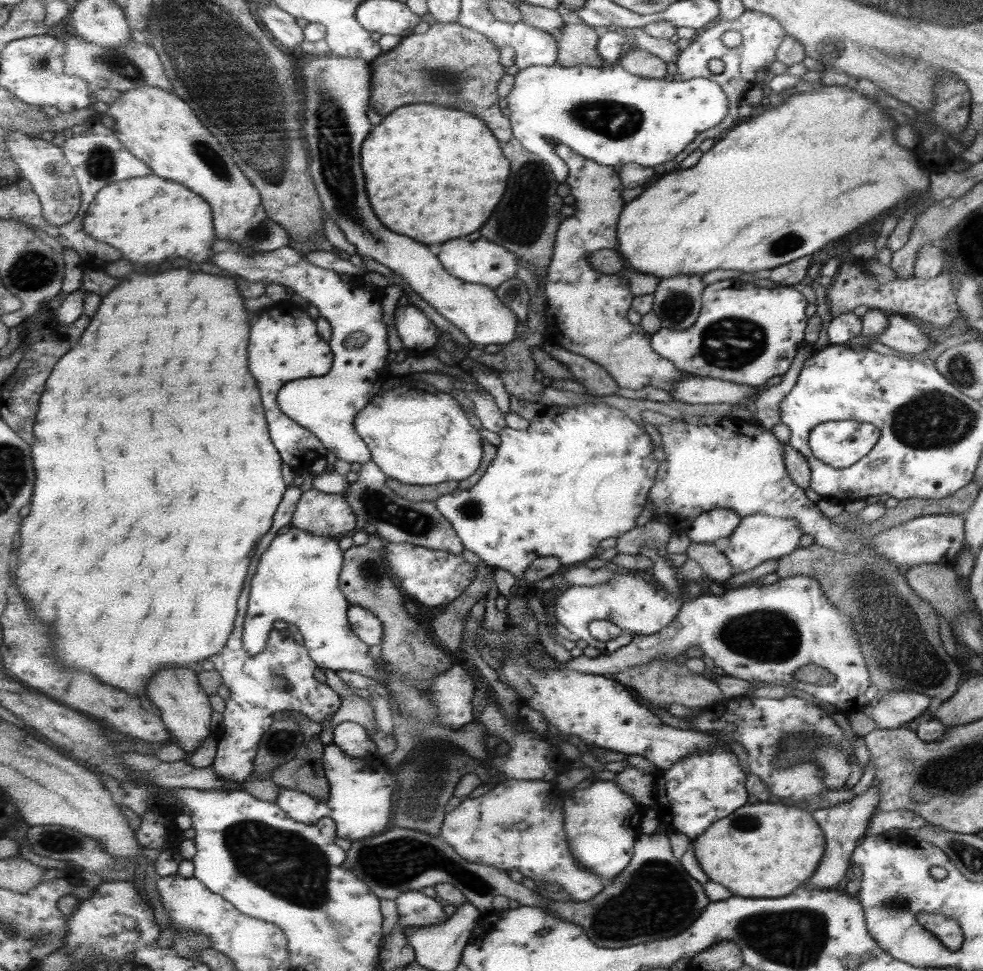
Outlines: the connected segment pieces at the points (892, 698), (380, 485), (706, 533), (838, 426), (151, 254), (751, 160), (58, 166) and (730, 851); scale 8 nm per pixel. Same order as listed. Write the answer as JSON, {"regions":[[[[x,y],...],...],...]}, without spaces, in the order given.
{"regions":[[[[889,692],[882,695],[876,706],[867,705],[863,710],[880,729],[894,729],[918,718],[928,710],[931,698],[912,692]]],[[[376,462],[363,464],[359,479],[347,487],[346,498],[353,505],[354,512],[362,523],[377,531],[387,542],[408,542],[430,550],[443,550],[462,555],[466,550],[465,542],[446,514],[434,501],[412,501],[400,496],[389,485],[390,476],[382,472]]],[[[716,508],[697,516],[688,533],[693,542],[713,543],[732,535],[740,522],[741,517],[732,508]]],[[[828,421],[812,428],[811,444],[818,449],[821,457],[828,461],[829,466],[849,468],[868,454],[879,439],[880,431],[870,423],[858,421]]],[[[156,173],[138,180],[110,183],[98,193],[84,220],[85,230],[90,235],[120,248],[126,252],[124,258],[140,268],[174,262],[176,258],[192,258],[194,262],[210,264],[217,243],[213,205],[192,188],[160,178]]],[[[822,86],[822,90],[810,92],[798,92],[792,94],[789,100],[784,100],[782,106],[762,112],[756,118],[746,118],[742,124],[738,124],[720,138],[720,142],[704,152],[704,156],[688,169],[676,169],[673,172],[664,174],[654,181],[648,192],[627,203],[625,211],[622,212],[621,223],[618,228],[622,255],[626,257],[628,267],[634,267],[638,271],[658,275],[660,278],[676,277],[678,275],[704,275],[710,270],[722,268],[722,270],[742,270],[742,272],[756,272],[756,270],[771,270],[777,266],[792,262],[803,256],[813,255],[816,250],[826,246],[832,240],[842,238],[844,234],[860,228],[866,222],[874,222],[884,219],[887,211],[895,209],[898,204],[906,204],[908,198],[916,192],[926,192],[930,186],[930,172],[919,162],[917,150],[910,150],[904,146],[898,146],[892,138],[894,124],[890,118],[880,110],[872,98],[864,98],[858,92],[852,92],[848,86]]],[[[12,132],[9,137],[10,152],[21,166],[24,180],[30,180],[41,197],[45,216],[54,226],[70,224],[80,214],[83,205],[83,190],[74,165],[66,156],[65,149],[42,137],[32,137],[24,132]]],[[[766,802],[738,808],[734,816],[718,820],[706,836],[698,836],[694,842],[696,856],[708,878],[712,874],[714,882],[724,884],[732,894],[750,898],[790,894],[814,874],[826,847],[824,834],[810,812]]]]}

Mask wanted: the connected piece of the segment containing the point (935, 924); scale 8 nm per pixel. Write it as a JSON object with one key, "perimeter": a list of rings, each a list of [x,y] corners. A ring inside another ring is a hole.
{"perimeter":[[[918,912],[917,919],[922,927],[930,931],[950,951],[956,952],[962,947],[964,934],[956,919],[945,914],[928,914],[928,912]]]}

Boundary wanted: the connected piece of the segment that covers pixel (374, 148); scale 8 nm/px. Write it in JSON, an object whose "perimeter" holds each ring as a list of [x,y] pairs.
{"perimeter":[[[410,104],[406,108],[398,108],[398,112],[374,128],[374,136],[370,136],[364,146],[364,168],[374,210],[382,216],[382,222],[388,228],[414,236],[424,244],[448,242],[478,232],[502,202],[512,174],[512,164],[504,156],[500,140],[484,120],[470,112],[438,104]]]}

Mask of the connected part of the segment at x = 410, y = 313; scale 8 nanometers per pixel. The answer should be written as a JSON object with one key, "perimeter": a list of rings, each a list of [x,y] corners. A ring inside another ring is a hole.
{"perimeter":[[[408,302],[395,312],[396,328],[407,348],[416,348],[416,352],[426,354],[435,350],[440,337],[440,328],[418,305]]]}

